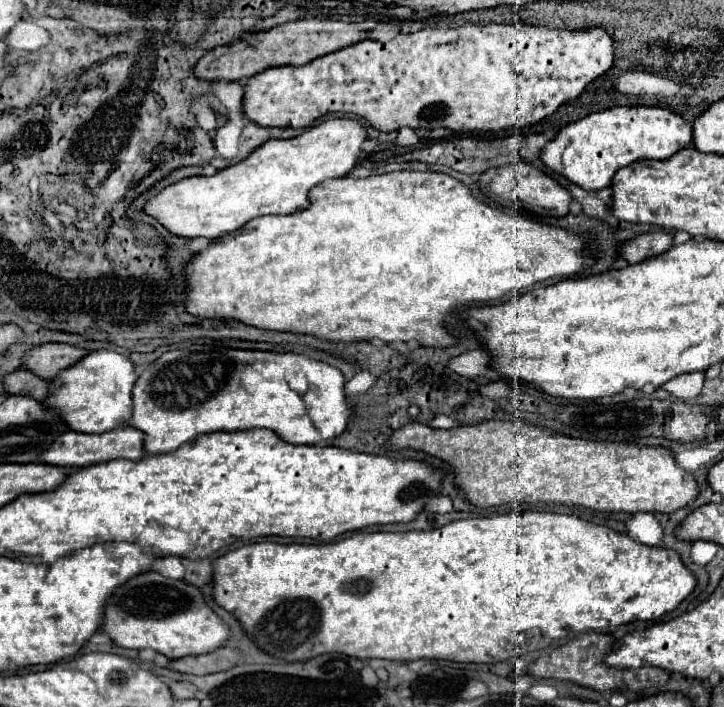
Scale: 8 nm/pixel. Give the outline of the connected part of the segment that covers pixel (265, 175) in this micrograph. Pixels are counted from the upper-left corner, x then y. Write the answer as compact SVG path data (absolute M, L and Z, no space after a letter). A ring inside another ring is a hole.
M331 118L313 128L307 128L303 134L289 140L267 140L257 150L253 150L245 160L215 172L213 176L191 176L183 178L175 184L169 184L159 194L149 196L143 210L153 216L163 228L167 228L173 236L181 238L217 238L225 232L239 230L243 224L257 216L265 214L293 214L305 210L309 206L309 190L327 178L339 178L351 172L361 156L361 144L367 140L365 128L357 120Z

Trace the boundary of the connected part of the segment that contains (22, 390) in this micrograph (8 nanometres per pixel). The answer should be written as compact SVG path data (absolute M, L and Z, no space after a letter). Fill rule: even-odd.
M15 370L11 374L5 374L3 376L3 386L5 386L5 392L11 396L11 394L21 394L21 396L29 396L29 398L35 398L35 400L45 400L47 398L47 386L49 382L31 374L29 370Z

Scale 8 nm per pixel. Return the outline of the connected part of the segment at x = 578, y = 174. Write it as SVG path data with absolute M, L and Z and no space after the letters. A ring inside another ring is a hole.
M613 106L563 126L555 138L543 146L539 158L549 170L561 174L575 186L601 190L611 186L611 178L621 166L629 166L637 160L671 158L675 152L691 146L691 138L691 126L667 108Z

